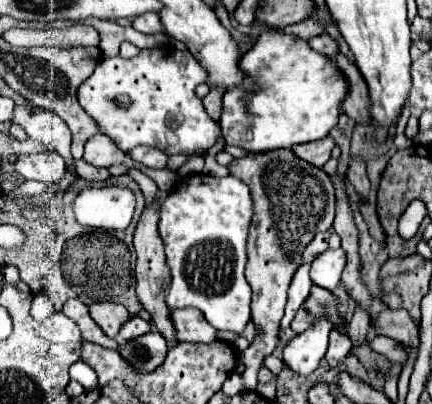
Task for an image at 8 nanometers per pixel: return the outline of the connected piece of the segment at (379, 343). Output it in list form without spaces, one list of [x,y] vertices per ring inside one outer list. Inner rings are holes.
[[[377,335],[369,339],[369,347],[375,349],[377,353],[385,355],[389,361],[399,361],[405,363],[407,361],[407,353],[403,351],[403,347],[399,349],[395,339],[389,339],[387,336]]]

